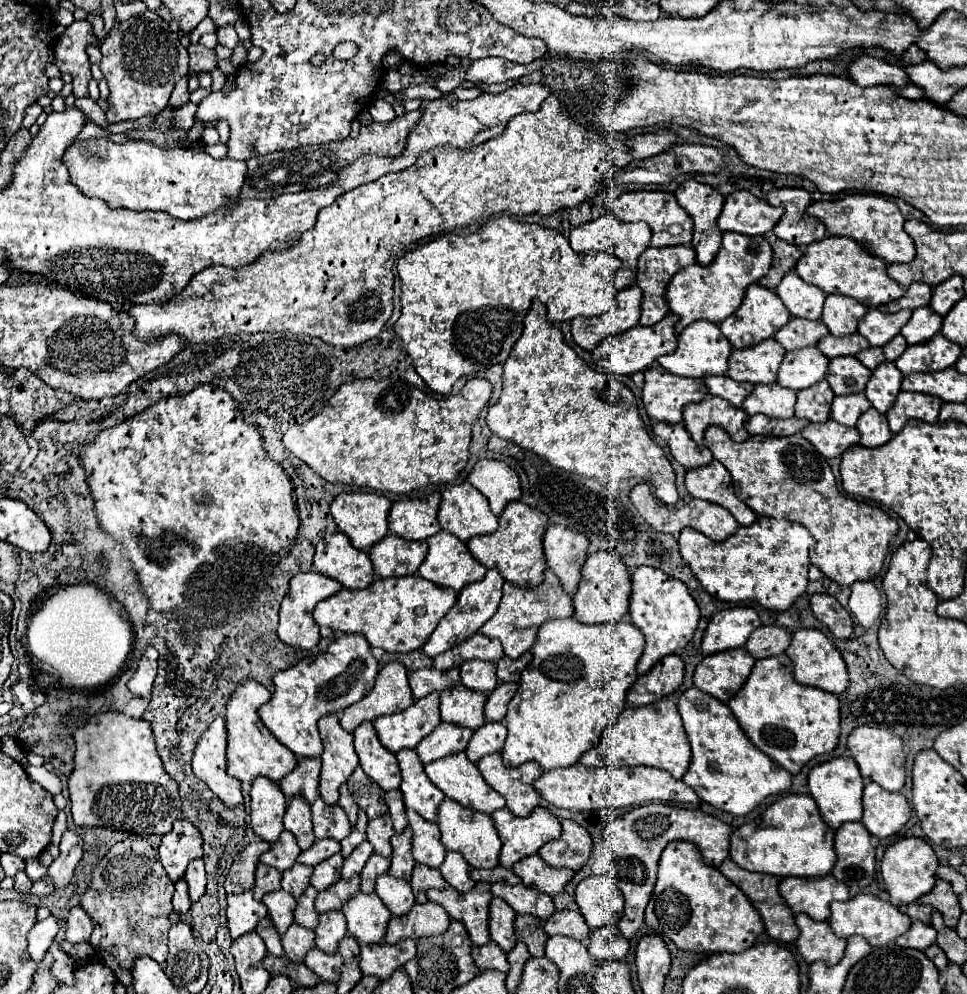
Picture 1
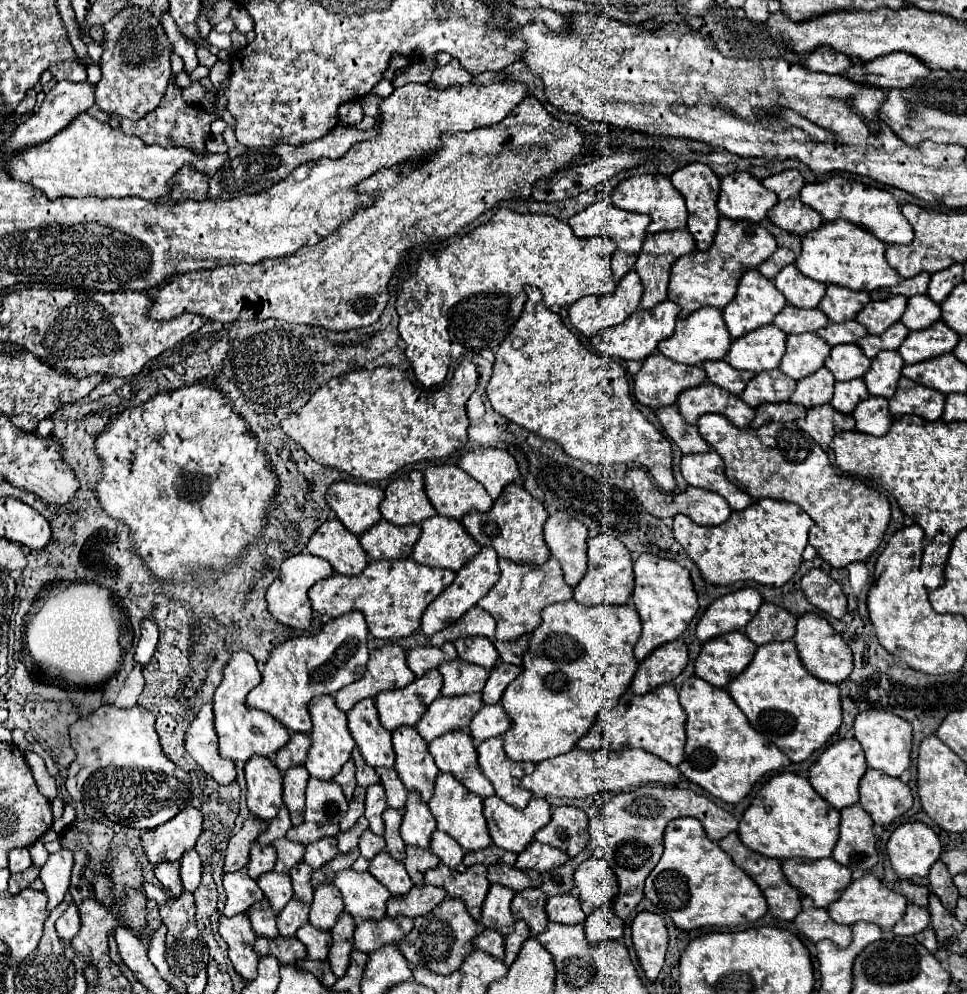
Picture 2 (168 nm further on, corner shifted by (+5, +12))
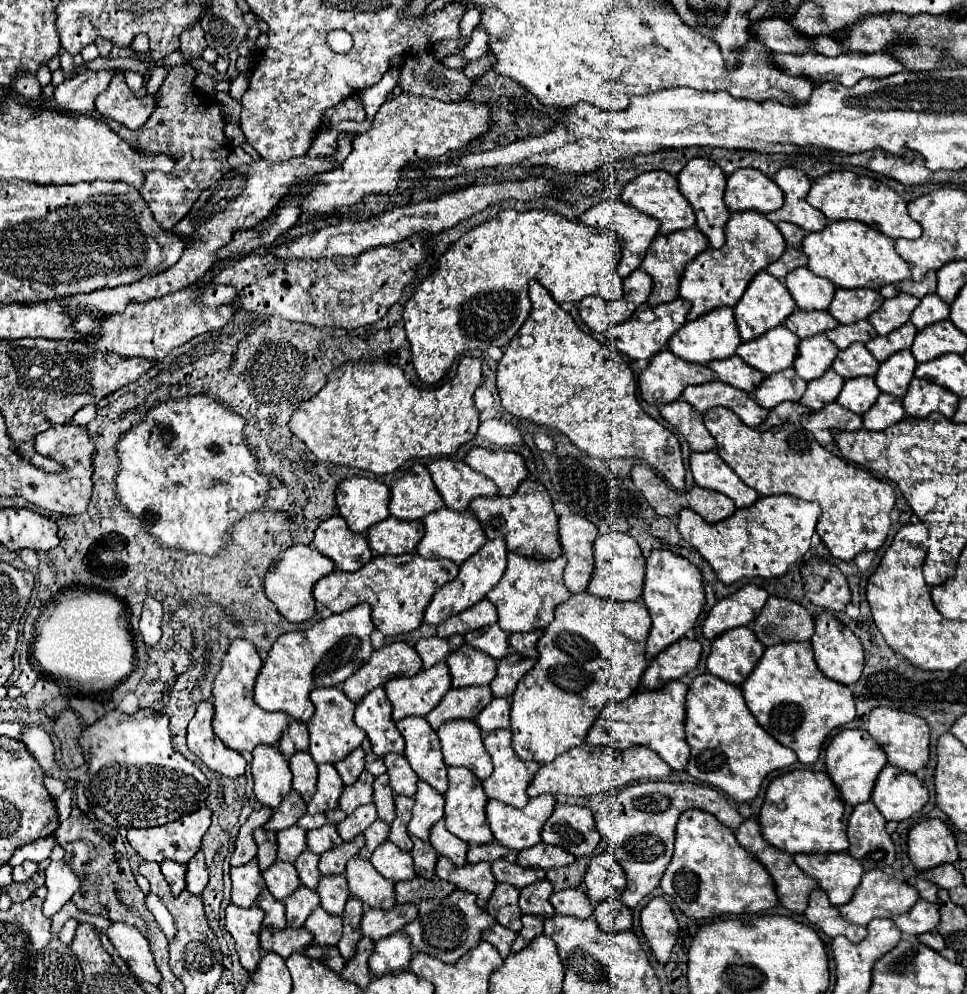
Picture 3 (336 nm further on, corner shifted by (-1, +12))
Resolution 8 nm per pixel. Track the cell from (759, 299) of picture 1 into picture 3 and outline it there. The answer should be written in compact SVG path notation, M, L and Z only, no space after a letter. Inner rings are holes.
M761 270L753 280L751 284L747 286L745 290L745 296L737 302L737 306L733 308L735 310L735 320L737 320L737 328L739 328L739 334L743 338L743 342L749 342L749 340L755 340L757 336L765 334L767 330L771 328L777 328L785 322L785 318L795 310L795 300L791 298L787 286L773 278L771 274L767 274L765 270Z

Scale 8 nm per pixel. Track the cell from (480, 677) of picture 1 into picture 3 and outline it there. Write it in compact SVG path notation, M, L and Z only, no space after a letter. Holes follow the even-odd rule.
M499 624L487 626L487 628L479 628L475 632L465 634L465 642L471 644L473 648L493 656L495 660L501 660L503 656L509 654L509 642L507 642L507 632L503 632L499 628Z

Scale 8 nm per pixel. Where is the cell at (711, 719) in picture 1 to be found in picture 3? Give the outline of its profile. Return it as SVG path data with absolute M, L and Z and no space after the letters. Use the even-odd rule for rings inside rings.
M709 672L697 676L689 686L685 732L691 746L687 772L699 782L723 790L737 802L753 800L769 772L797 762L795 752L769 736L749 714L741 688Z

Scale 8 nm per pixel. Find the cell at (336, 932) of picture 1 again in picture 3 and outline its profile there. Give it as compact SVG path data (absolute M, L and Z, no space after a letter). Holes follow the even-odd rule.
M321 876L319 886L317 886L317 894L321 898L321 906L329 912L329 914L343 914L345 902L349 898L349 888L347 888L347 880L345 876Z

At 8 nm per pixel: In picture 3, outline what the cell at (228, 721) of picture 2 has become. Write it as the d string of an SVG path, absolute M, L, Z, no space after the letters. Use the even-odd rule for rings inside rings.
M235 638L223 656L221 670L215 676L213 686L213 732L223 740L225 746L237 752L251 752L259 744L277 744L283 730L289 724L289 716L283 712L267 712L253 702L255 678L261 670L261 658L255 646L243 638Z

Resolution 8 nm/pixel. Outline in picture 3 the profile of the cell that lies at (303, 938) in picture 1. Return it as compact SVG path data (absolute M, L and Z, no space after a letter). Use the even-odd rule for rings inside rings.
M301 884L291 896L287 896L285 906L287 906L287 924L291 928L301 928L307 916L319 906L319 896L315 890Z

